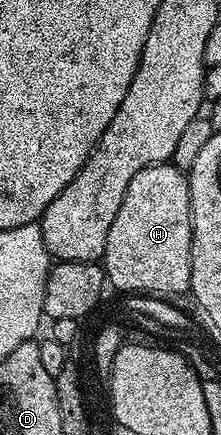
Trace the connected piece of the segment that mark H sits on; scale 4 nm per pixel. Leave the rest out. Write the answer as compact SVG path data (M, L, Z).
M157 162L153 166L143 168L135 172L131 179L131 184L127 184L127 192L123 196L123 204L119 204L119 212L115 216L115 221L111 223L111 232L107 232L107 248L103 259L103 269L110 287L124 292L140 292L142 295L173 296L171 294L181 294L190 289L191 280L191 247L193 247L193 221L191 220L191 192L189 191L189 180L186 171L169 162Z

